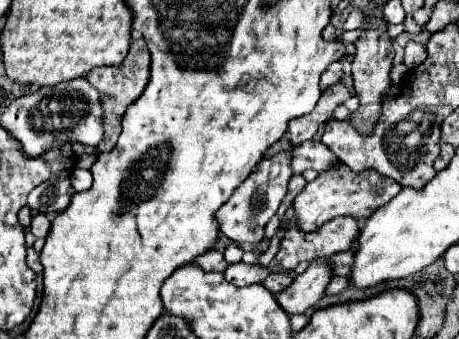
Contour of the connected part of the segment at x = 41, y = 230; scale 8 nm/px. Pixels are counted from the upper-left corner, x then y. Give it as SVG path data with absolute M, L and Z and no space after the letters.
M36 215L32 217L32 227L30 231L34 233L34 237L46 237L50 231L50 221L46 221L46 215Z

